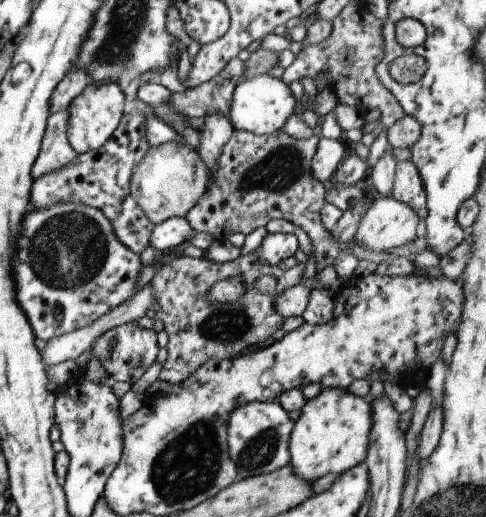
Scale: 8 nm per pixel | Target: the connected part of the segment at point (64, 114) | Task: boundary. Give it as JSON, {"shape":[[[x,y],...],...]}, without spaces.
{"shape":[[[68,108],[47,118],[40,154],[32,165],[33,181],[40,180],[44,174],[60,170],[62,166],[68,166],[78,158],[78,152],[72,148],[67,139],[68,118],[70,118]]]}

